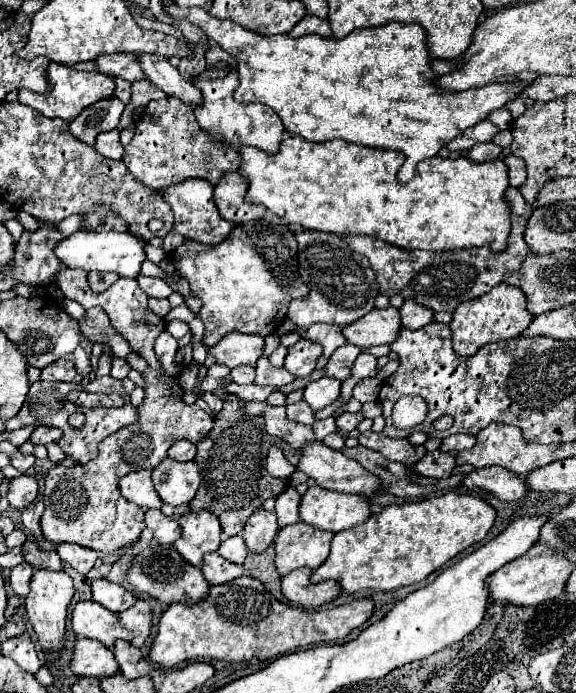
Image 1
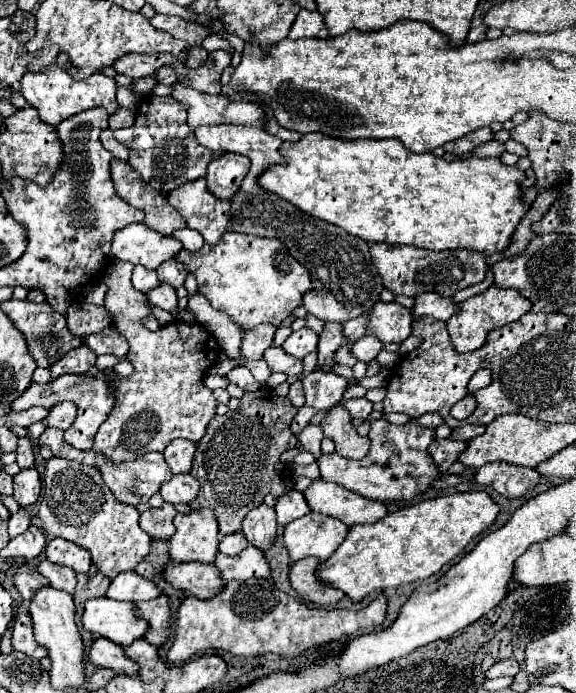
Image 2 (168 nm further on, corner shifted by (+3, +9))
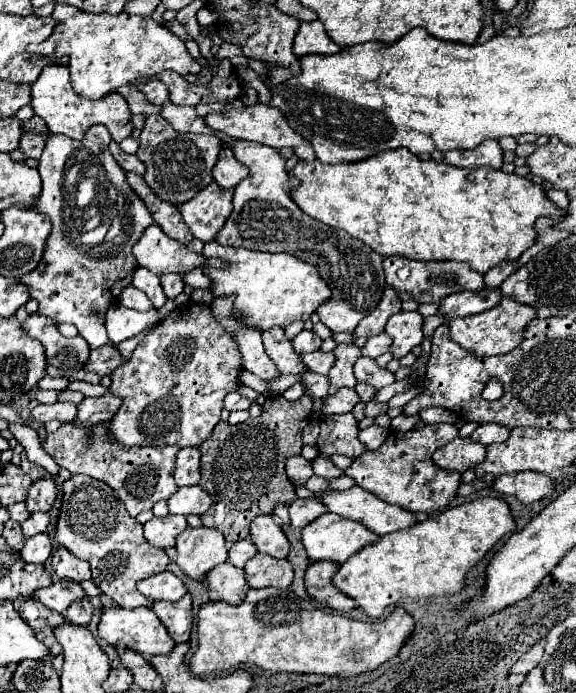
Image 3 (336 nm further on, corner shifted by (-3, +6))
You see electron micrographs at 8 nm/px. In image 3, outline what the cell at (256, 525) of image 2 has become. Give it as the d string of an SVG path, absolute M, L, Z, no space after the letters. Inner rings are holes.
M258 515L250 527L250 541L256 545L260 553L266 553L276 559L288 557L290 543L282 533L280 525L274 523L270 515Z

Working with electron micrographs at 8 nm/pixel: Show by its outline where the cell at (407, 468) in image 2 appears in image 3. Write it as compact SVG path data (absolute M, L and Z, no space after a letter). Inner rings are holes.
M450 423L424 425L422 429L412 429L406 433L392 431L378 451L366 451L348 469L346 475L352 477L360 487L372 491L380 499L400 505L412 513L440 513L456 497L462 483L462 475L456 471L444 471L432 463L432 453L458 437L458 427Z

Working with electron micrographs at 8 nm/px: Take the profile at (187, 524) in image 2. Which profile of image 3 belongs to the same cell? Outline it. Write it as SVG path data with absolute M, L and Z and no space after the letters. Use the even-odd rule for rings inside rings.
M186 527L186 531L176 539L176 565L186 577L202 583L210 569L228 559L224 543L226 541L220 531L208 527Z

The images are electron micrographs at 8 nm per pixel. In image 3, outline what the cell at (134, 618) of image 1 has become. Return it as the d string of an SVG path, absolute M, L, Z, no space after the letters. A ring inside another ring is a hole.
M186 593L180 601L156 601L154 613L166 625L168 633L176 643L184 643L190 639L192 631L192 597Z

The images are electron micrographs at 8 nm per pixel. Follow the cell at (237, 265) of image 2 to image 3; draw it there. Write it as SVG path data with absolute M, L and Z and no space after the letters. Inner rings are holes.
M216 241L206 243L204 257L222 259L220 269L206 267L204 273L212 279L212 293L216 297L236 295L234 307L244 313L250 327L260 331L274 325L286 327L292 321L308 321L318 305L326 303L332 295L330 287L318 275L318 269L290 253L260 253L242 247L222 247Z

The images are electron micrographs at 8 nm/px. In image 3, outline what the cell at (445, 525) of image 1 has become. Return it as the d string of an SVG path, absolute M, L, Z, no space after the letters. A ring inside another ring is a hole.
M476 499L438 513L424 523L416 523L410 529L380 537L374 545L364 547L364 551L358 551L348 563L340 565L334 575L334 585L352 597L372 619L382 617L386 607L404 597L450 597L464 589L468 571L514 529L514 517L504 499Z

